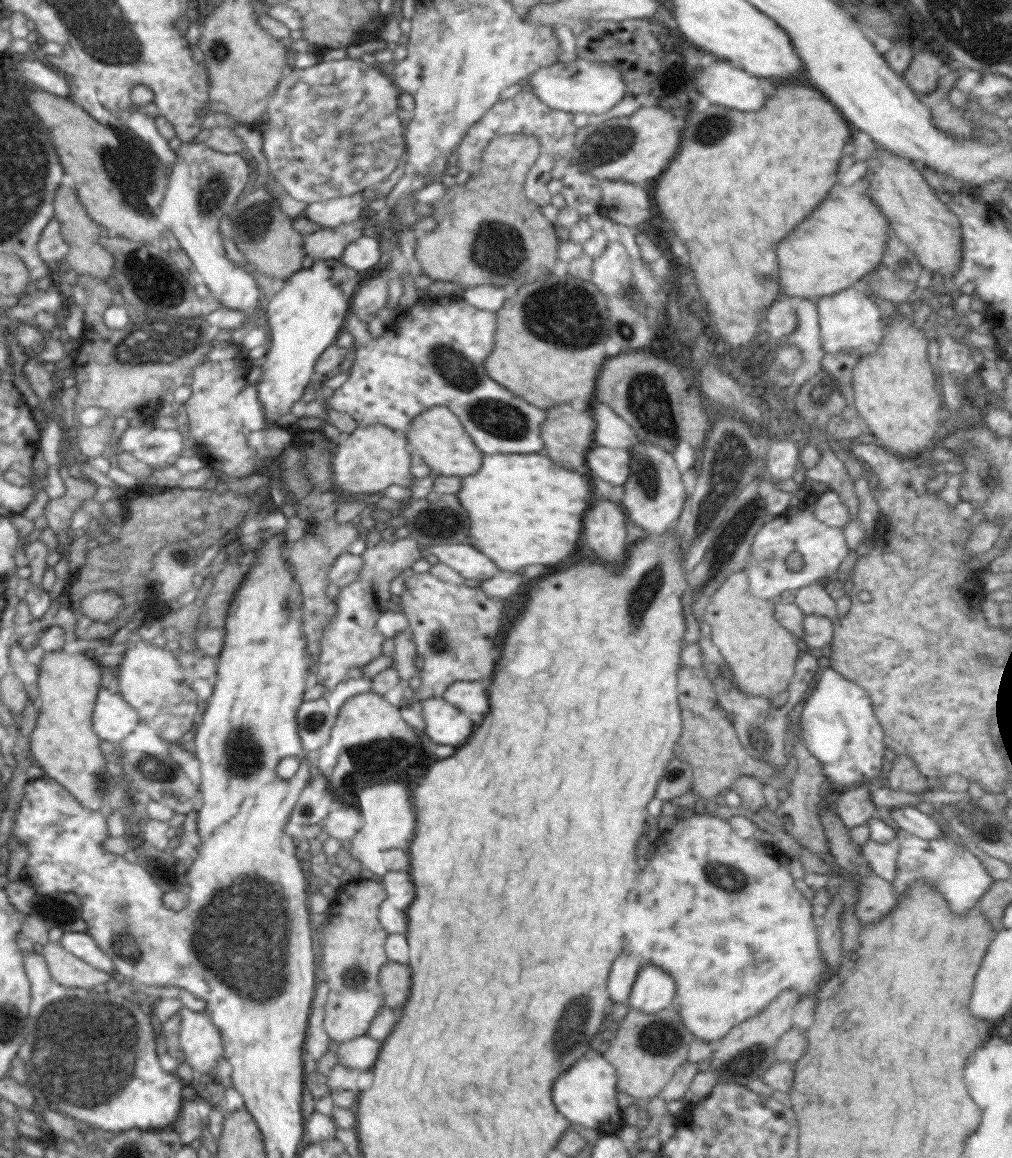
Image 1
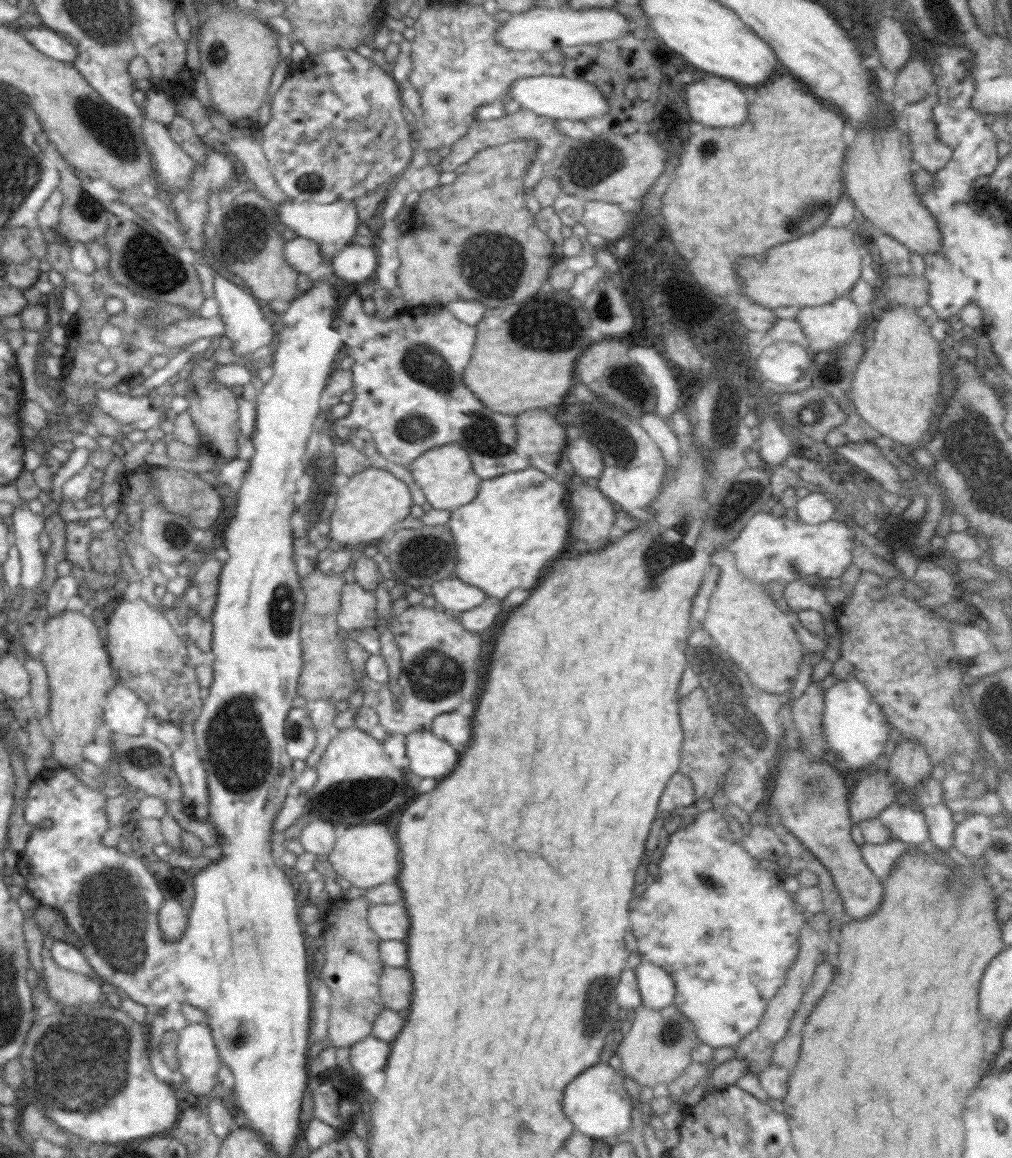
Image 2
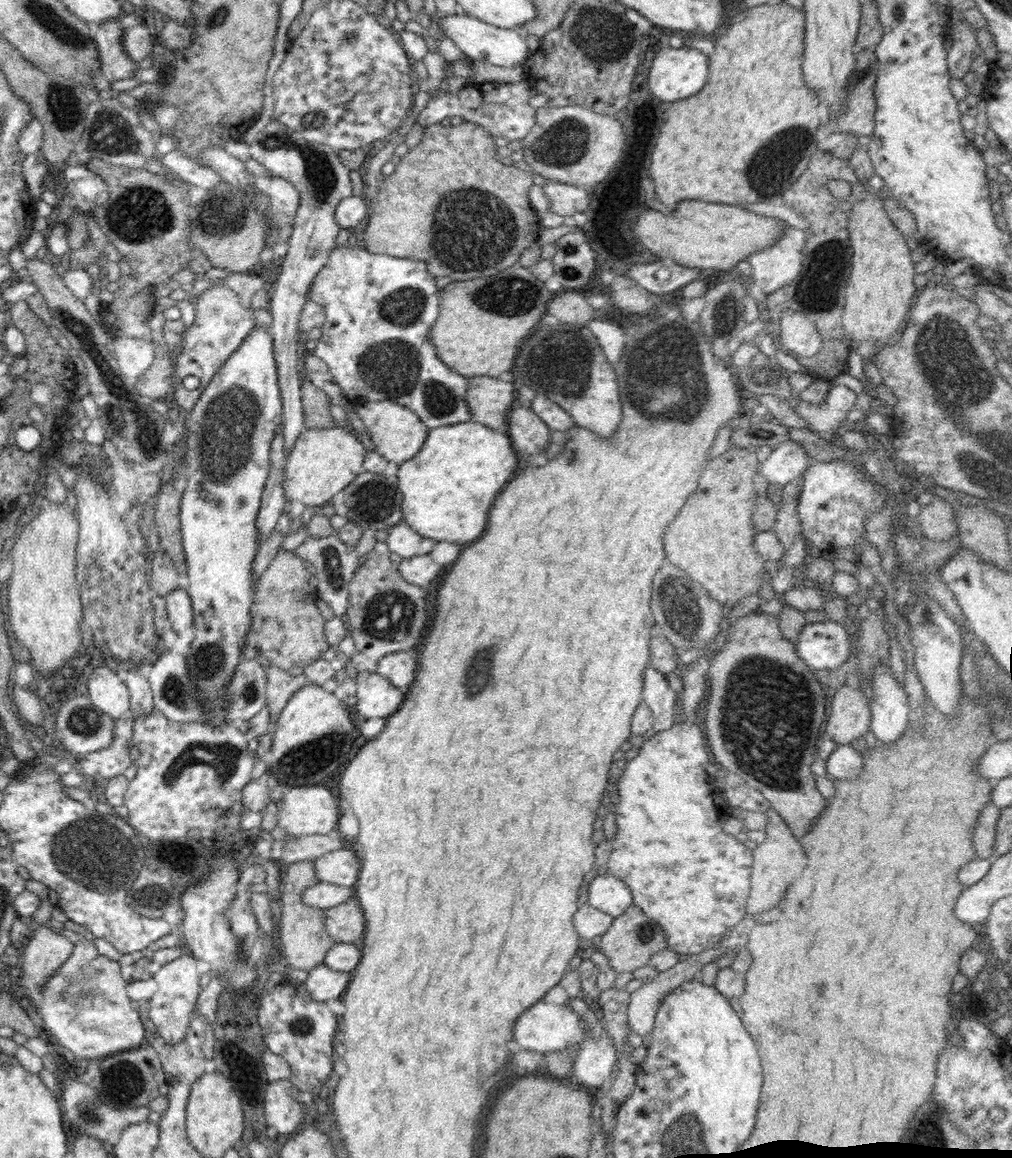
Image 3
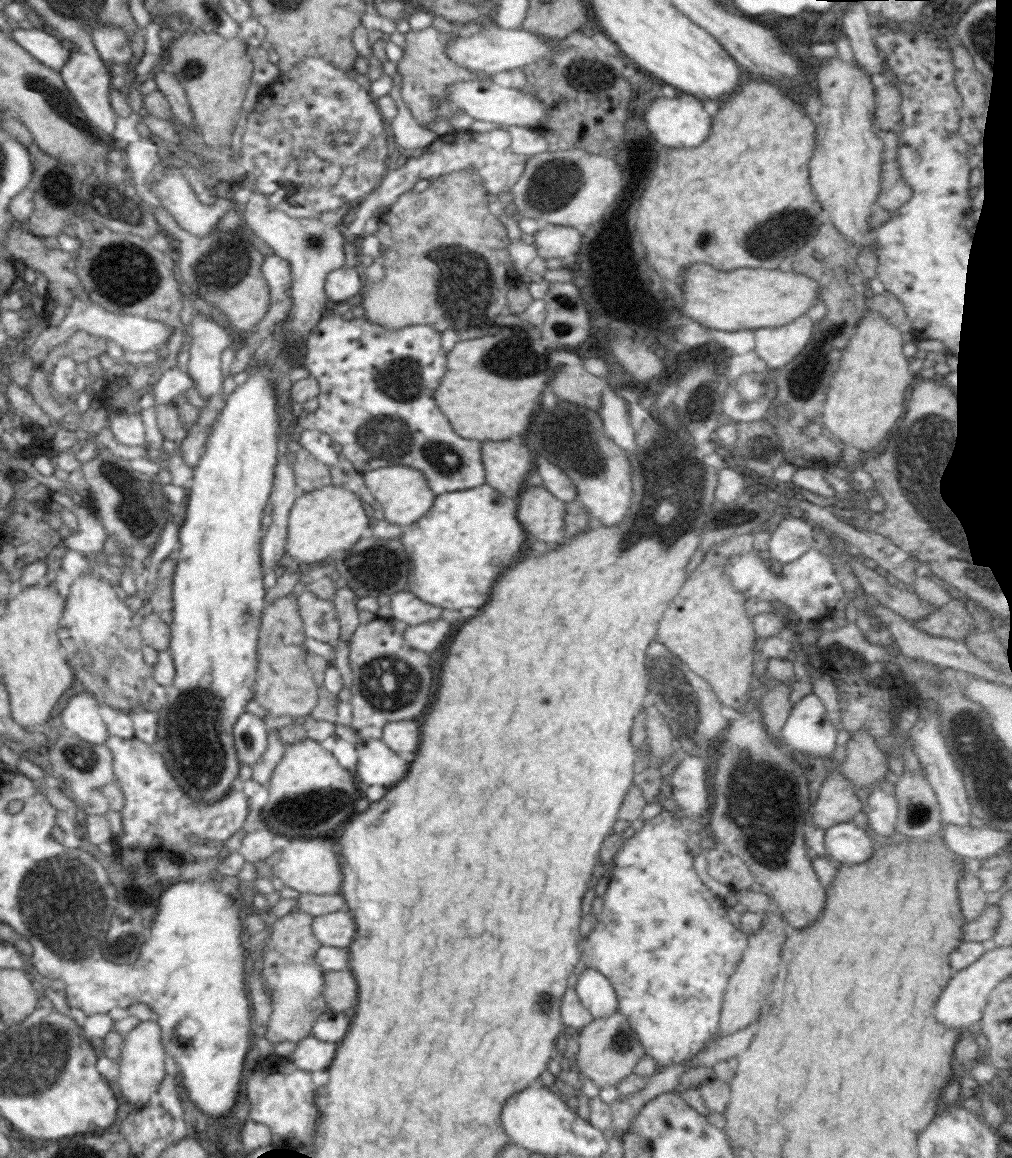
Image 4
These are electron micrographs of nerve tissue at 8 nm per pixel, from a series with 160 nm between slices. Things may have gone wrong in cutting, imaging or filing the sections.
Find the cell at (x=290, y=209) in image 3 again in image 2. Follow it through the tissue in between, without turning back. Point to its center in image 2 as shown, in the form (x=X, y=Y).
(x=305, y=255)

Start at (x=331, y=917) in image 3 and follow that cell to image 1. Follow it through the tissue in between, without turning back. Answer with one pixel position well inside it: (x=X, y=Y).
(x=395, y=980)

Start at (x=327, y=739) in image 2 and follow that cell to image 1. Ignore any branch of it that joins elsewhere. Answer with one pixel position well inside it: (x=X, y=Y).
(x=352, y=642)

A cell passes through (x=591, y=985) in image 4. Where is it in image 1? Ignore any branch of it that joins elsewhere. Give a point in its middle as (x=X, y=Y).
(x=653, y=991)

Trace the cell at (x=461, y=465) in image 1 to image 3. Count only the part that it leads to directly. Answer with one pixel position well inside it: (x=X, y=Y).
(x=398, y=434)

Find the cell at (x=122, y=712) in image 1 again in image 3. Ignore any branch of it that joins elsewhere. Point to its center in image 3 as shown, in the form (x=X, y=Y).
(x=108, y=692)

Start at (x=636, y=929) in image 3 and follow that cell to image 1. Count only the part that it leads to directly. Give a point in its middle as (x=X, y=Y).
(x=651, y=1047)

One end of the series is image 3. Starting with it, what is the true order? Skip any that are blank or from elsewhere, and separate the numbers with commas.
3, 4, 2, 1

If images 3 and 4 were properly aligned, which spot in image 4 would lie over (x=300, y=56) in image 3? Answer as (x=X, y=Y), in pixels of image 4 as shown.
(x=270, y=122)

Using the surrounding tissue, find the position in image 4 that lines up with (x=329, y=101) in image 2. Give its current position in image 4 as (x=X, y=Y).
(x=306, y=109)

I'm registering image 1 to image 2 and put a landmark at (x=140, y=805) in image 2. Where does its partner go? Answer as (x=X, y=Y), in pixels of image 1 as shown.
(x=137, y=808)

